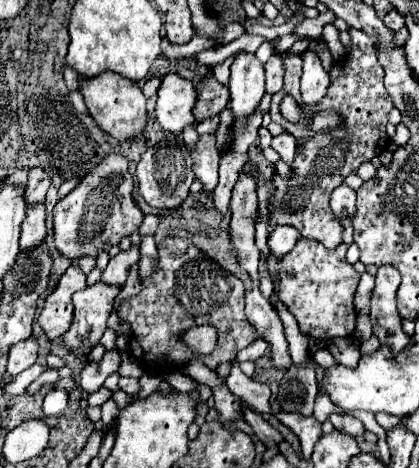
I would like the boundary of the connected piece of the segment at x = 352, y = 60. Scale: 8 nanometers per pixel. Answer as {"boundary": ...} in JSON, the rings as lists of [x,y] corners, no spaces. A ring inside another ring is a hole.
{"boundary":[[[350,30],[352,36],[352,48],[350,52],[338,60],[330,70],[330,86],[326,98],[312,106],[313,110],[338,110],[344,116],[346,128],[336,130],[334,134],[328,132],[326,136],[312,136],[308,128],[298,124],[288,124],[280,116],[280,102],[286,94],[294,96],[296,102],[300,102],[300,87],[298,80],[302,74],[302,58],[297,54],[280,52],[284,58],[284,88],[272,96],[270,116],[276,124],[280,124],[286,132],[290,132],[296,142],[296,160],[292,162],[292,176],[280,178],[280,174],[272,176],[272,200],[270,200],[270,218],[268,218],[268,236],[276,226],[294,226],[302,238],[318,240],[326,248],[336,248],[342,244],[342,224],[332,214],[328,200],[336,186],[344,182],[344,178],[350,172],[356,172],[362,162],[370,162],[374,156],[384,152],[388,148],[388,136],[386,136],[386,124],[388,124],[388,112],[394,108],[390,94],[384,88],[384,70],[376,58],[376,40],[362,30]]]}

